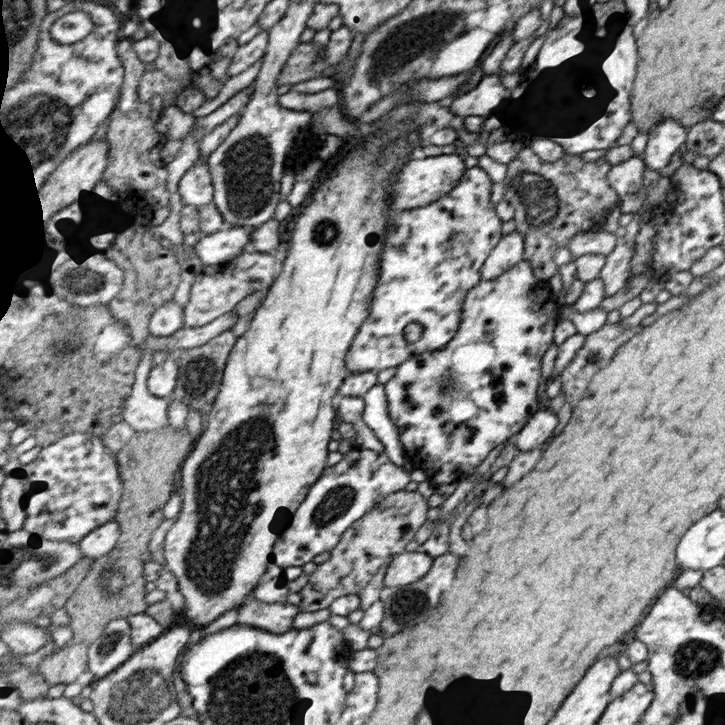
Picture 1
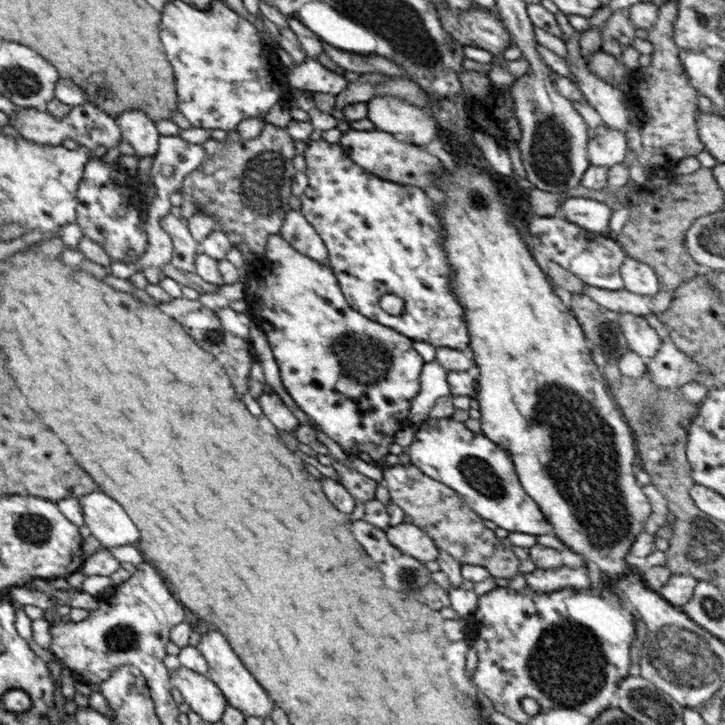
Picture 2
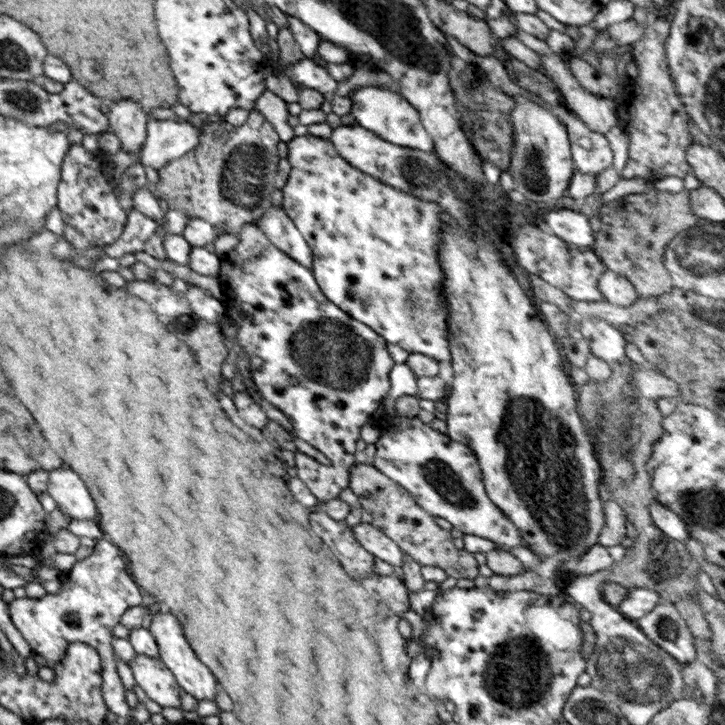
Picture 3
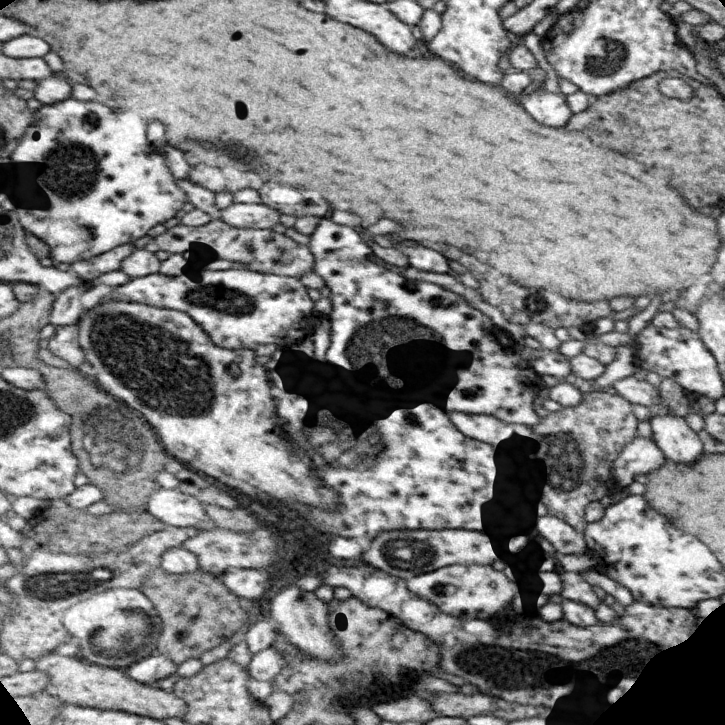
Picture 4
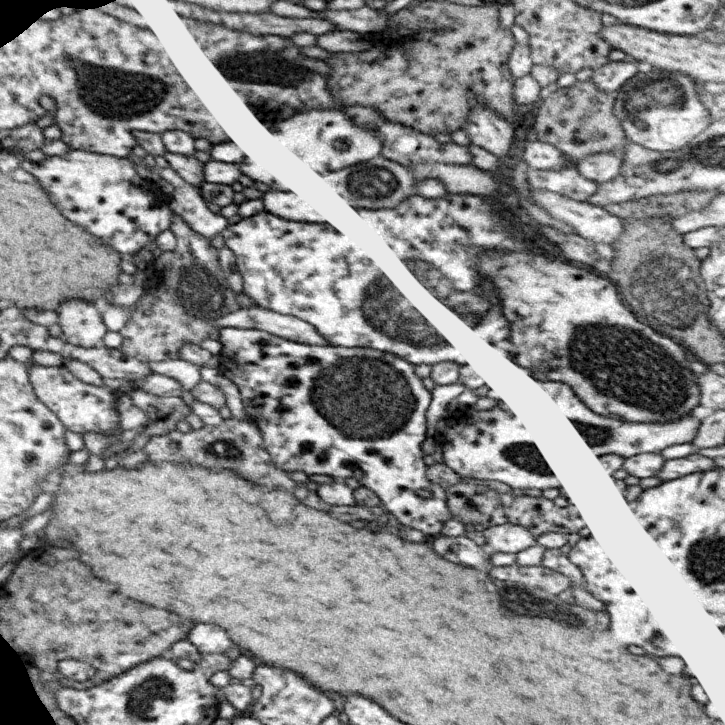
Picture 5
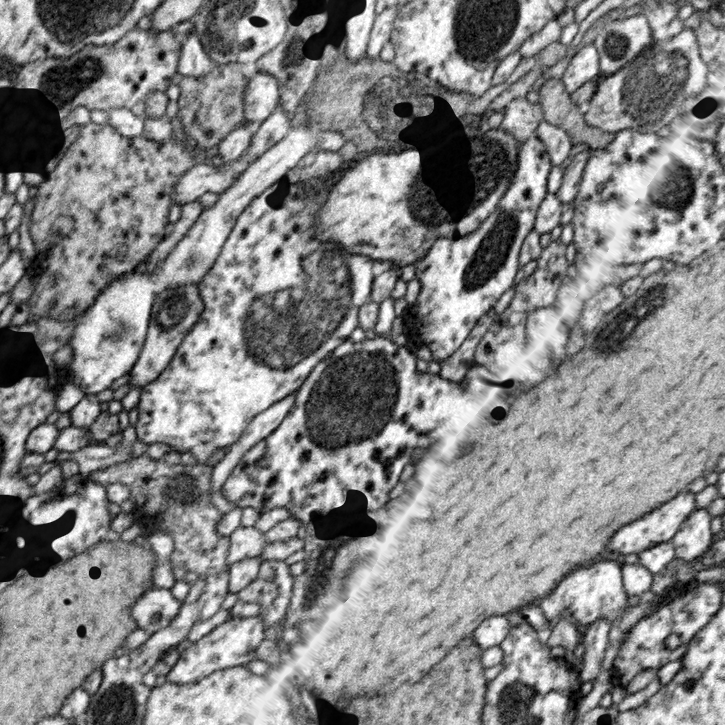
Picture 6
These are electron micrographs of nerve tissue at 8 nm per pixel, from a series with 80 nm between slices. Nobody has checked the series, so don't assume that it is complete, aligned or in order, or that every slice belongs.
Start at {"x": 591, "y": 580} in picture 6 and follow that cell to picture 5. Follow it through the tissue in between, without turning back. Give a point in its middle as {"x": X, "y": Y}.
{"x": 290, "y": 708}

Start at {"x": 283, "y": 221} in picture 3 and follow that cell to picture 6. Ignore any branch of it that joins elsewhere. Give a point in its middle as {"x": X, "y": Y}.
{"x": 262, "y": 426}

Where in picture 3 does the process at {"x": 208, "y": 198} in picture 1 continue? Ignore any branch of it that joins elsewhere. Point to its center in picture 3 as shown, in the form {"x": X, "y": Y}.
{"x": 592, "y": 152}

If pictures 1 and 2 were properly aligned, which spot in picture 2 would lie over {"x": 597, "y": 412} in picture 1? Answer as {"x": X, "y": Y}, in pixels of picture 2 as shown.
{"x": 213, "y": 391}

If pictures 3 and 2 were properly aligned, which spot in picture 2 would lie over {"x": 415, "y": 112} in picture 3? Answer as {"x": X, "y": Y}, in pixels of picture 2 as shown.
{"x": 428, "y": 112}

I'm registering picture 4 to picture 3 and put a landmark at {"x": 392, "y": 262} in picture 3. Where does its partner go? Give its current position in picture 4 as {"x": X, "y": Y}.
{"x": 388, "y": 464}

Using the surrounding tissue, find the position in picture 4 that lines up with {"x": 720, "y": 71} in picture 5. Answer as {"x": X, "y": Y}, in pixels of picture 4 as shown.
{"x": 53, "y": 667}

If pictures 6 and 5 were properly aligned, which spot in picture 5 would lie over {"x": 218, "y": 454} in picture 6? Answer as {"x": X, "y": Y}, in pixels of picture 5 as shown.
{"x": 254, "y": 306}

